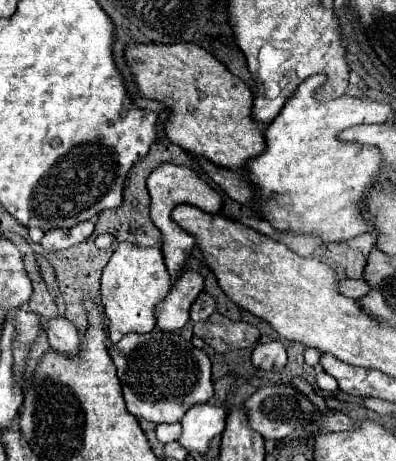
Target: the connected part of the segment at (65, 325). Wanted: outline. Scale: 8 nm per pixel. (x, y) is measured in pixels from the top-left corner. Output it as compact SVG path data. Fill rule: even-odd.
M66 317L50 319L46 323L46 335L48 335L48 341L50 341L52 349L56 349L64 355L70 355L70 353L78 351L78 345L80 345L78 329Z

